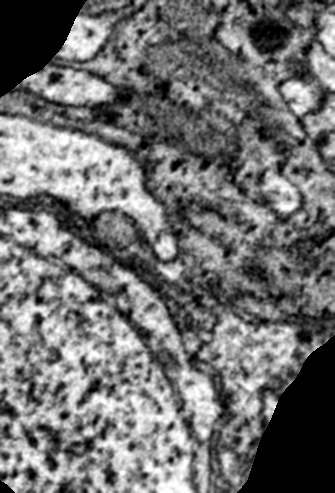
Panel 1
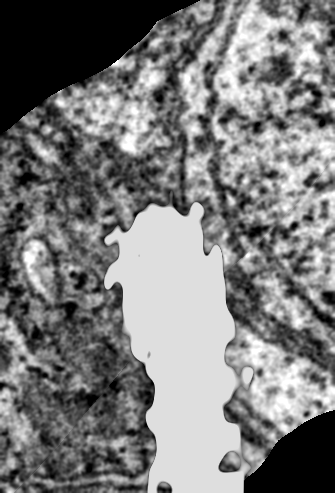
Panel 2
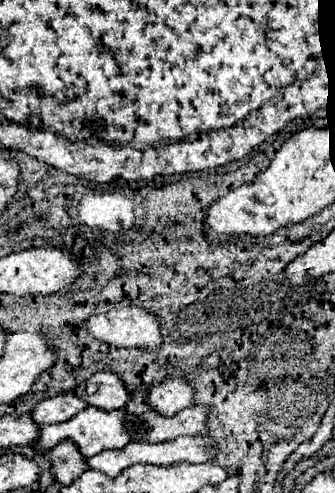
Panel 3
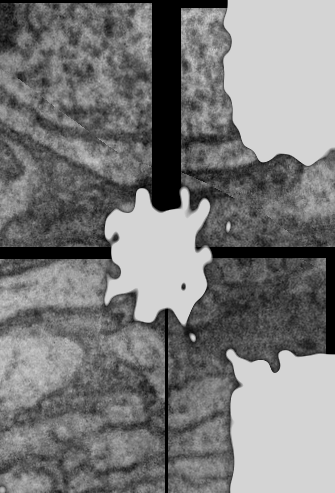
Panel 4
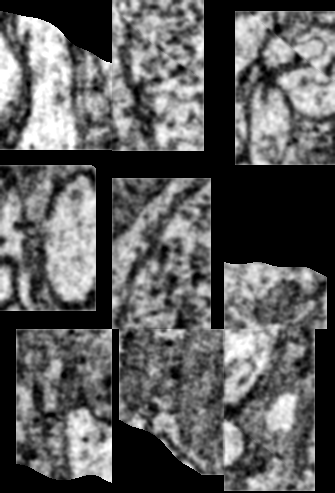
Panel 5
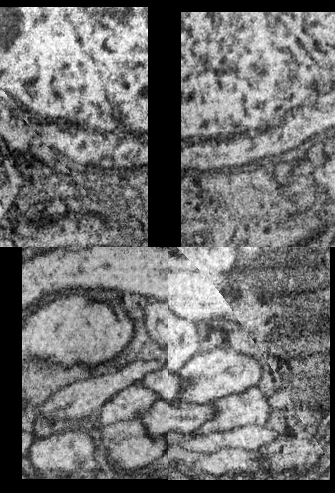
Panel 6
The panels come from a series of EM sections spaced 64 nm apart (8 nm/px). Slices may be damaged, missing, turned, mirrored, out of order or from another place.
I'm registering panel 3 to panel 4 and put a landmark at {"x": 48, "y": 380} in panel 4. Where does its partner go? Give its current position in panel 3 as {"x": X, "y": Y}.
{"x": 39, "y": 364}

